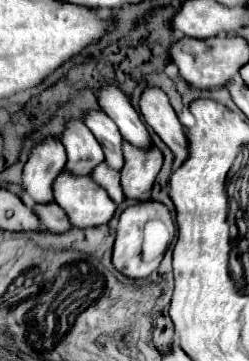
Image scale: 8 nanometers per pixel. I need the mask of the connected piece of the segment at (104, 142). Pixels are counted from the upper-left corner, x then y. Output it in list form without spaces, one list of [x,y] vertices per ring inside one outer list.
[[[89,111],[85,117],[85,125],[95,133],[95,139],[101,143],[103,153],[105,153],[105,163],[115,171],[121,171],[123,137],[121,137],[117,125],[103,111]]]

